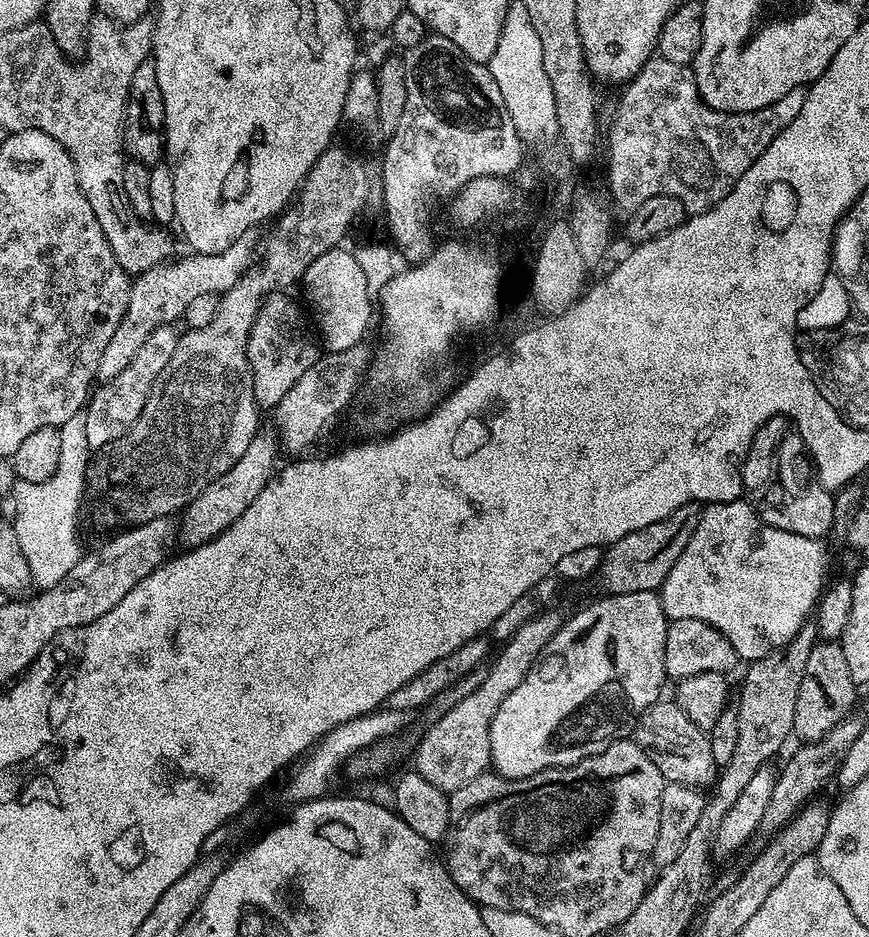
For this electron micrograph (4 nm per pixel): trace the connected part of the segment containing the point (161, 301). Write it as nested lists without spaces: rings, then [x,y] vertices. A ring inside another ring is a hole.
[[[249,234],[238,238],[218,254],[187,254],[181,260],[173,259],[171,262],[155,264],[150,270],[139,273],[132,280],[126,314],[122,322],[118,322],[118,330],[114,330],[114,338],[106,342],[102,362],[98,362],[97,377],[106,381],[114,378],[114,374],[120,374],[126,366],[130,366],[134,354],[153,330],[176,322],[172,320],[178,319],[199,296],[215,297],[217,294],[229,292],[245,272],[253,267],[252,251],[256,248],[254,237],[255,235]]]

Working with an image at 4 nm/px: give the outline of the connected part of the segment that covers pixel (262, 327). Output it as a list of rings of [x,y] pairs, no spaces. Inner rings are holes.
[[[277,290],[261,301],[252,323],[248,335],[248,361],[254,378],[254,398],[261,409],[275,409],[276,404],[286,398],[290,386],[294,386],[294,382],[298,382],[322,354],[309,317],[301,305],[300,308],[284,290]]]

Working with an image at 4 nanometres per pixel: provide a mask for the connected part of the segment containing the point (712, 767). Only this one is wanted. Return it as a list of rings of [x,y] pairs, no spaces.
[[[661,698],[651,704],[640,716],[634,733],[636,745],[658,766],[665,781],[670,784],[685,784],[688,788],[707,789],[716,783],[718,766],[710,750],[708,737],[676,704],[675,699]]]

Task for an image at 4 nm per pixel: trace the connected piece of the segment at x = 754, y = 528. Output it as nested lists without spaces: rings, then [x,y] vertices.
[[[741,498],[725,504],[709,504],[701,511],[698,530],[694,530],[690,542],[686,542],[686,550],[682,550],[682,554],[678,554],[678,562],[674,562],[674,570],[670,570],[670,574],[666,574],[666,582],[658,589],[658,595],[662,602],[662,610],[669,621],[681,620],[682,618],[705,620],[707,624],[717,628],[728,639],[730,646],[734,646],[737,657],[741,661],[751,662],[770,654],[776,648],[783,648],[785,644],[789,644],[798,634],[802,625],[809,623],[816,604],[820,601],[820,593],[824,591],[829,577],[827,578],[828,548],[824,545],[823,539],[815,540],[814,538],[806,538],[802,534],[790,534],[786,530],[778,530],[774,526],[764,524],[756,515],[755,507],[749,501],[747,504],[746,500]]]

